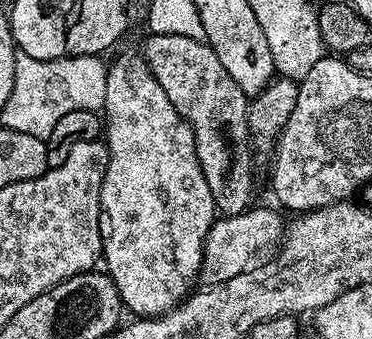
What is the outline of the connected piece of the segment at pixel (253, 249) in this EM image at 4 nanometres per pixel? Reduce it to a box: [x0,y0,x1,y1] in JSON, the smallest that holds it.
[200,205,284,286]

